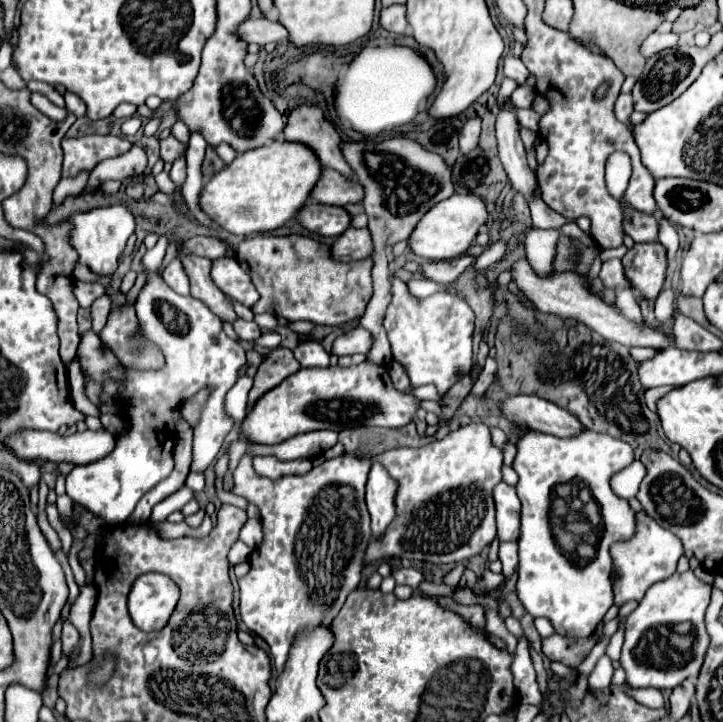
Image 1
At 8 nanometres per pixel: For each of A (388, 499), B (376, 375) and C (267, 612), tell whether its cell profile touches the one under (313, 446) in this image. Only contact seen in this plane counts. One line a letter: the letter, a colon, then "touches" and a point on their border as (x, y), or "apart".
A: apart
B: touches (287, 437)
C: touches (241, 459)

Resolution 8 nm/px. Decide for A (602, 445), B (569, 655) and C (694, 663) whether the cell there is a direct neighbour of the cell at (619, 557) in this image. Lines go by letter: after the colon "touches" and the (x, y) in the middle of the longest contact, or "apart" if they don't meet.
A: touches (622, 540)
B: apart
C: touches (655, 583)

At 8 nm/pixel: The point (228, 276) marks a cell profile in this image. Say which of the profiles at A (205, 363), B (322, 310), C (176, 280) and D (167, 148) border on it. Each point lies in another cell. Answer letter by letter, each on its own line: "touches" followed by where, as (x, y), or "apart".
A: apart
B: touches (250, 279)
C: apart
D: apart

